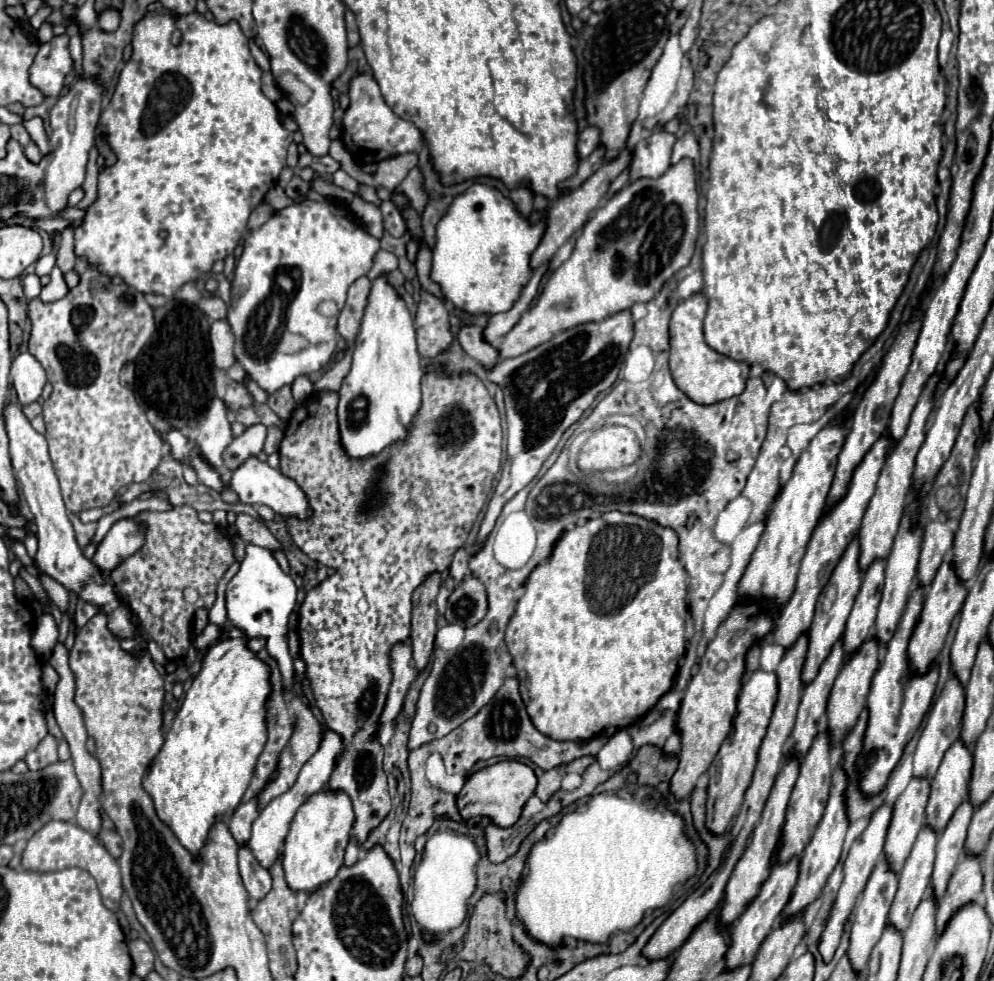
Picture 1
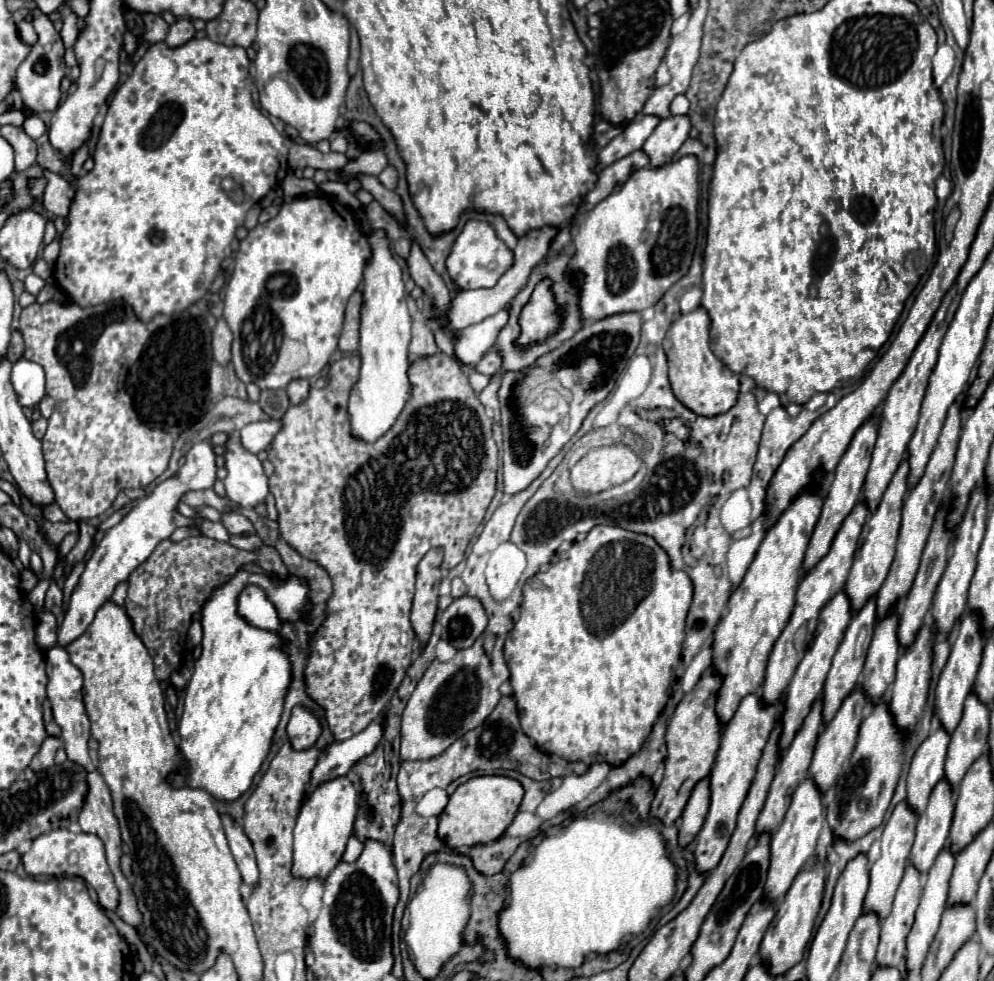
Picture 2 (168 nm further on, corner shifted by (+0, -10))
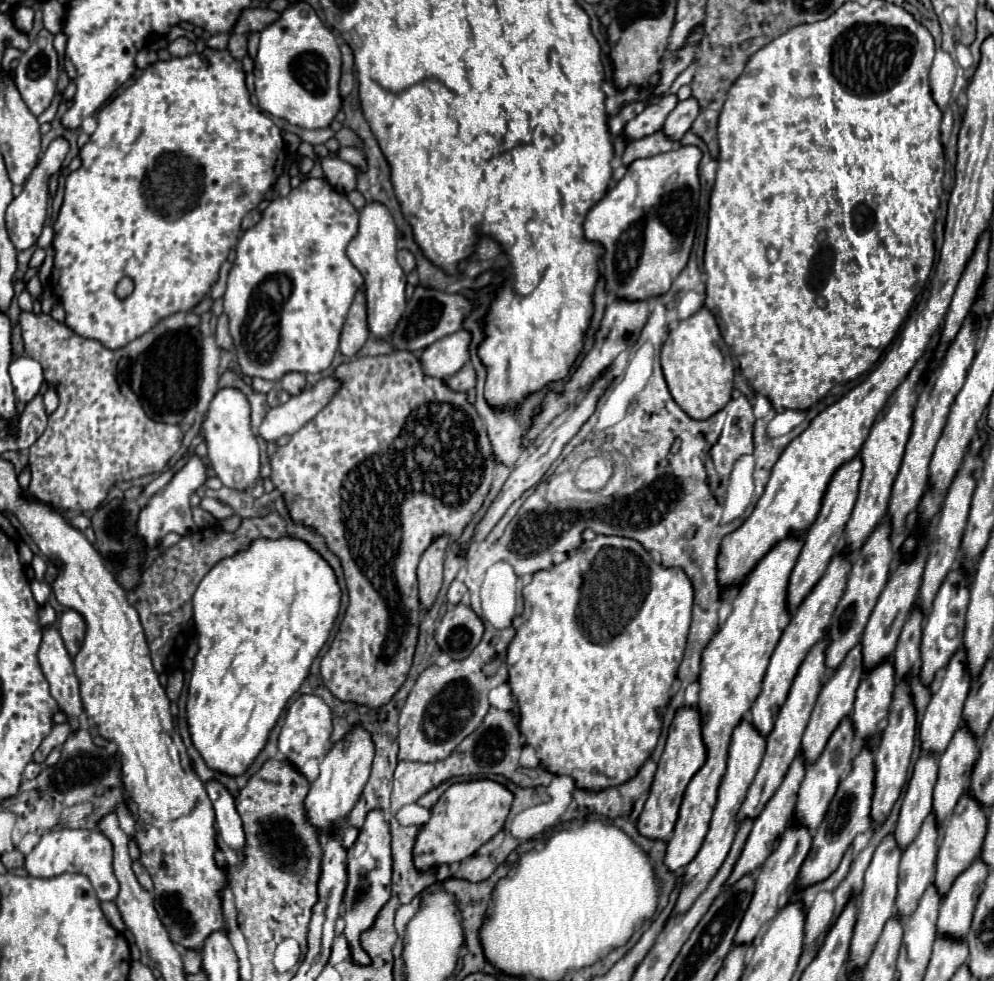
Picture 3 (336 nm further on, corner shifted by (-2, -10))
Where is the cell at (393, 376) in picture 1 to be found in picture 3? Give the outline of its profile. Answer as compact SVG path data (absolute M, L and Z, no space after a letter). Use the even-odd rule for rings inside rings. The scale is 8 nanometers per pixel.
M374 201L366 203L360 211L360 227L356 237L350 241L346 253L354 267L362 273L364 285L366 285L366 303L368 303L368 327L370 333L378 339L388 341L390 331L394 331L398 319L402 317L402 311L406 307L406 273L397 261L398 230L390 211Z

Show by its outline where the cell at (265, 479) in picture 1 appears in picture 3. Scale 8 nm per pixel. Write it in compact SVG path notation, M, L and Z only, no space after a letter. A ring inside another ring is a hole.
M222 387L214 393L200 425L200 433L208 447L210 465L226 487L242 491L256 483L260 477L260 447L250 425L250 403L240 389Z

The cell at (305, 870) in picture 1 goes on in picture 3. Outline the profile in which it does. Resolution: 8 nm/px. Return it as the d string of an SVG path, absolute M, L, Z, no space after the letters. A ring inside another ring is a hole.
M354 725L352 731L348 731L326 753L326 757L320 763L320 775L310 785L310 793L306 797L308 821L314 827L318 827L320 833L328 833L330 827L334 829L338 819L346 817L352 811L354 803L358 801L358 795L362 793L362 787L366 785L366 779L370 777L372 759L374 759L374 741L370 733L360 725Z

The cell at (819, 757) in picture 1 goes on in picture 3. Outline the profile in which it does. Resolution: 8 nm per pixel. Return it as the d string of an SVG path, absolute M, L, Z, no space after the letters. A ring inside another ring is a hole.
M790 823L788 829L782 833L780 837L780 845L778 849L766 859L766 863L758 869L758 875L756 875L756 887L754 887L754 895L752 895L752 901L742 917L742 923L736 931L736 937L734 937L734 945L750 945L754 941L754 937L758 935L758 931L778 913L778 897L788 891L788 887L796 881L796 875L800 871L800 865L802 861L806 859L808 851L810 851L810 845L812 845L812 835L806 827L802 825L796 825L796 823Z

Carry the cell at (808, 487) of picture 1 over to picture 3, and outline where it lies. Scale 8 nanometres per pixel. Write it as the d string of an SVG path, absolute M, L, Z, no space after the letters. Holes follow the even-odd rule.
M788 537L778 545L774 545L770 553L766 553L760 559L760 563L750 571L748 579L740 587L730 617L704 649L702 669L698 677L700 683L698 713L702 723L702 739L706 745L706 763L690 779L684 791L684 799L678 811L678 821L674 825L674 835L666 847L664 865L672 873L688 865L696 857L708 833L710 817L718 797L718 785L726 771L732 731L744 719L754 699L758 697L762 687L762 675L766 673L766 663L770 661L770 655L782 631L786 629L786 623L790 621L786 587L788 587L788 577L800 555L800 549L802 549L802 539Z

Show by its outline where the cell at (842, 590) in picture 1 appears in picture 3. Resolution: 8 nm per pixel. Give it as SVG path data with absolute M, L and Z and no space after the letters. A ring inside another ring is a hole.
M824 637L818 645L814 645L810 649L810 653L806 655L806 659L802 661L800 669L798 669L798 675L790 687L790 693L788 693L788 699L786 703L782 705L780 713L778 713L778 719L774 723L774 729L772 733L768 735L766 739L766 751L764 751L764 757L762 757L762 763L760 763L760 769L746 793L746 799L738 811L738 823L742 823L744 819L756 819L764 805L768 803L768 799L776 793L776 789L780 787L790 763L794 761L794 757L798 755L800 751L800 739L802 739L802 733L806 729L806 723L810 719L810 713L812 713L812 707L816 703L816 697L820 693L820 687L822 683L826 681L826 665L824 665L824 649L826 649L826 643L828 639Z

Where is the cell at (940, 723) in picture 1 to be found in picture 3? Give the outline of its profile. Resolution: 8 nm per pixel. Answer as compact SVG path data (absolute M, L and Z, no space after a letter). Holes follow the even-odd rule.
M924 751L914 765L914 773L908 783L902 809L900 809L900 817L898 817L898 825L894 831L896 845L902 851L914 841L924 819L932 811L932 791L936 785L936 777L938 777L936 757Z

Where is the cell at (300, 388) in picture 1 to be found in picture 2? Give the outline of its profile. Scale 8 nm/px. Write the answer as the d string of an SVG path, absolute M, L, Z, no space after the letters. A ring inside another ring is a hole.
M294 379L294 381L286 387L286 391L288 391L290 403L292 403L292 405L298 405L298 403L302 403L302 401L308 397L310 385L308 385L306 379Z

